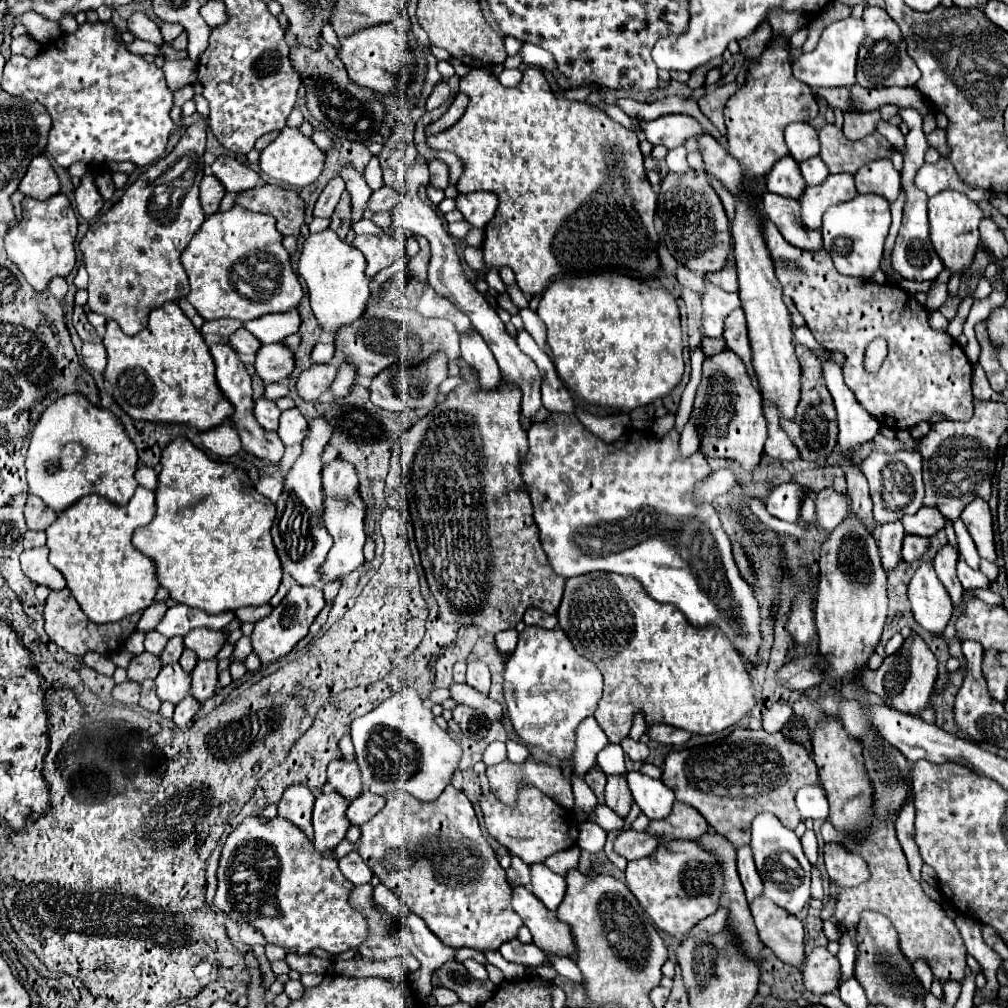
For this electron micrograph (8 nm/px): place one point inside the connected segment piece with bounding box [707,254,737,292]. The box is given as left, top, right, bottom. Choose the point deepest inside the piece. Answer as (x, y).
(726, 279)

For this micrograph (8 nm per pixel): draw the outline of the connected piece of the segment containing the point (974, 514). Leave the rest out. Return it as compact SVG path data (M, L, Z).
M975 498L961 512L961 520L967 526L971 538L975 540L975 546L977 546L981 558L995 562L997 550L995 550L995 540L993 540L993 516L991 516L989 504L981 498Z

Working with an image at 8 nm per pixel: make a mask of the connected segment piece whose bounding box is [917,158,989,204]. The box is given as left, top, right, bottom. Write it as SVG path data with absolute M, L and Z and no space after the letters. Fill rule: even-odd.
M939 158L935 164L923 164L917 172L917 188L927 196L935 196L941 190L959 190L977 204L989 200L989 192L965 184L947 158Z

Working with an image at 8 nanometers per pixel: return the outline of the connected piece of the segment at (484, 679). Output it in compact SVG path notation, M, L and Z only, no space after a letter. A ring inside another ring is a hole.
M481 660L467 662L467 684L469 686L487 694L489 692L489 682L491 682L491 674L489 674L489 668L487 668L485 662L481 662Z

